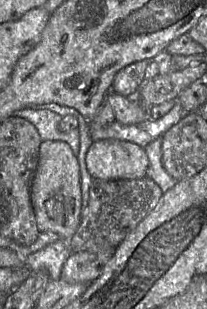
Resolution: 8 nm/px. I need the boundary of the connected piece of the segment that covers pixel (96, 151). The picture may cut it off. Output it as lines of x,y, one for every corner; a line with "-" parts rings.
105,139
92,143
86,166
93,179
140,179
146,176
149,160
145,149
135,143

